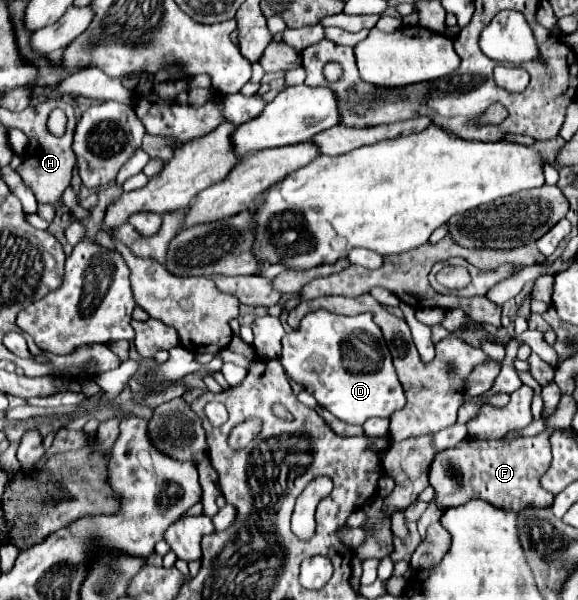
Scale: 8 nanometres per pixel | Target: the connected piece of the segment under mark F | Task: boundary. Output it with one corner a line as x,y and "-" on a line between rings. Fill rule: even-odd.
549,431
537,437
517,437
513,441
465,439
435,455
429,465
429,485
435,489
435,505
441,511
459,507
473,497
499,509
521,509
527,503
551,505
553,495
539,485
539,477
549,467
549,461

